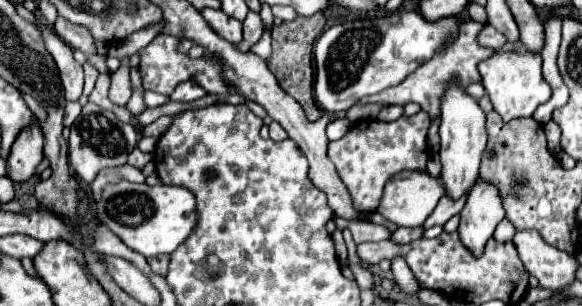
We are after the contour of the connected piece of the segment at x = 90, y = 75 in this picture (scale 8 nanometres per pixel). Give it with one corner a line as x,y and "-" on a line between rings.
85,63
83,67
85,67
85,89
83,89
83,95
89,96
89,93
93,91
93,87
95,87
95,79
99,77
99,71
93,65
89,65
89,63

